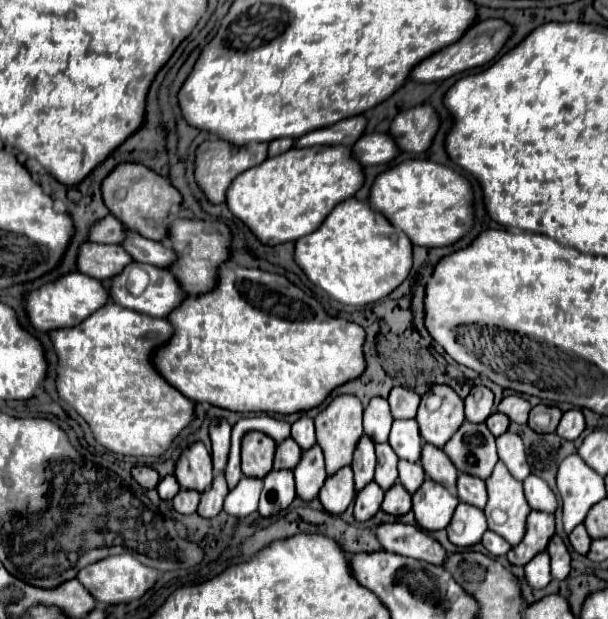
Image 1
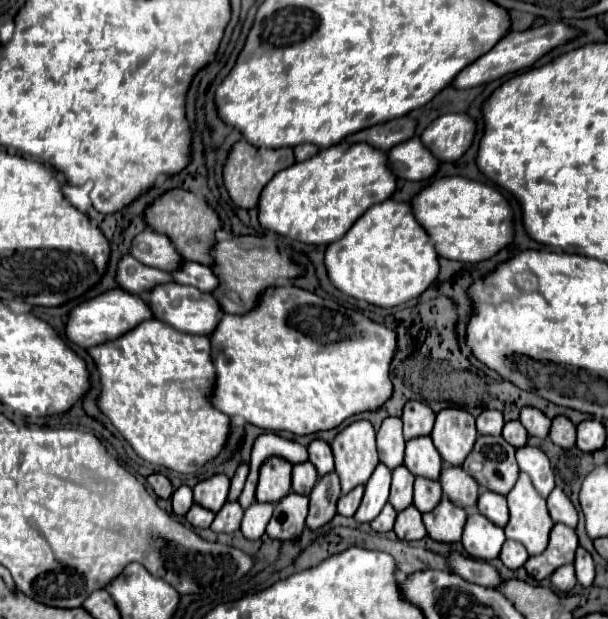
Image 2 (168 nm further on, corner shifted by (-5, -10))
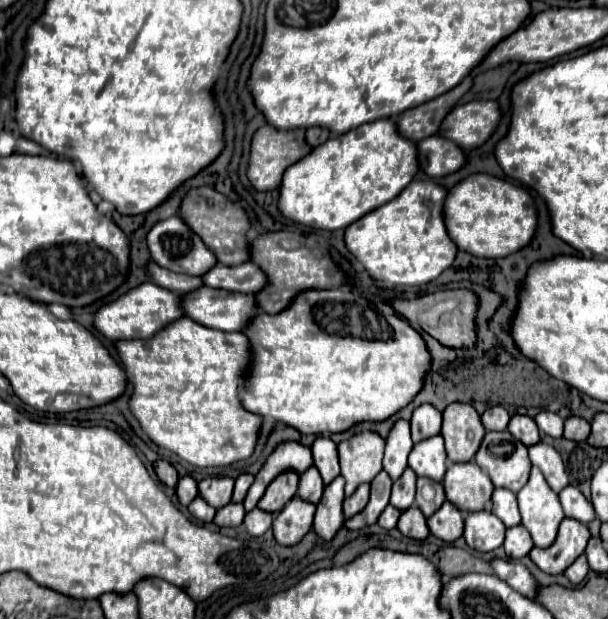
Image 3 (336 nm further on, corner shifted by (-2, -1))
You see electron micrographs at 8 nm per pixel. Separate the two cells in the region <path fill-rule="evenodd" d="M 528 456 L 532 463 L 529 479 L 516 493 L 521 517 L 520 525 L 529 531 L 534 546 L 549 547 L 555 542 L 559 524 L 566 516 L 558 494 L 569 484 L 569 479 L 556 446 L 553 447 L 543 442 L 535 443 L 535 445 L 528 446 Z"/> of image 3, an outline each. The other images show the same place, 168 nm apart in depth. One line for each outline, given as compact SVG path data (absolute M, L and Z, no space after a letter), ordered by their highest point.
M543 442L535 443L535 445L528 446L528 456L532 466L541 470L549 487L555 493L559 494L559 491L569 484L565 465L556 446L553 447Z
M532 466L527 483L516 493L516 497L521 517L520 525L529 531L534 546L542 548L551 546L558 535L559 524L562 523L566 515L561 507L558 493L549 487L538 467Z

